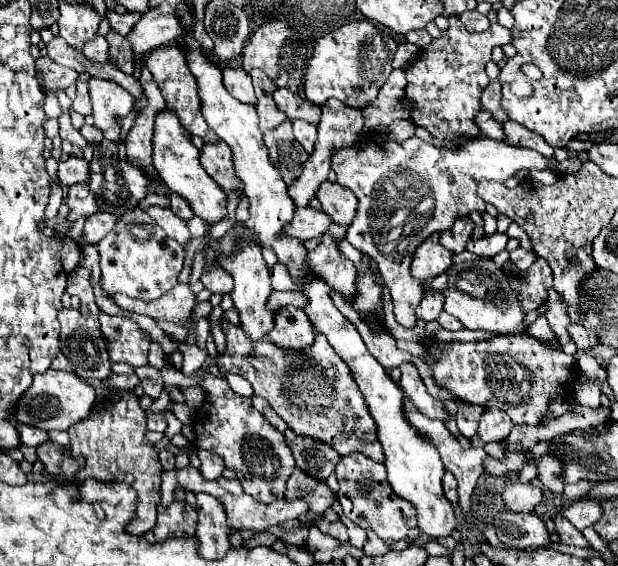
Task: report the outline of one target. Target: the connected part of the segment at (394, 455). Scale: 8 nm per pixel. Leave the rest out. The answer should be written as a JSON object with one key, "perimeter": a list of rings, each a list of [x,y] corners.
{"perimeter":[[[187,37],[185,41],[187,41],[187,67],[193,73],[193,77],[197,79],[199,95],[201,95],[201,111],[205,115],[205,121],[219,135],[219,139],[223,139],[231,147],[235,171],[241,177],[241,181],[245,183],[243,191],[245,191],[245,197],[249,199],[251,229],[259,237],[261,245],[273,249],[279,263],[283,263],[287,267],[293,283],[297,285],[297,291],[307,297],[307,305],[305,305],[307,319],[313,323],[313,327],[317,331],[325,333],[325,337],[331,343],[331,347],[335,349],[335,353],[351,369],[351,375],[353,375],[355,383],[359,385],[359,391],[367,403],[369,415],[375,421],[377,439],[383,445],[383,453],[385,453],[387,479],[389,479],[393,491],[415,505],[417,521],[419,521],[419,527],[423,533],[433,535],[433,537],[451,535],[451,531],[457,527],[457,521],[455,521],[453,505],[445,499],[443,489],[441,489],[441,477],[443,477],[445,469],[443,469],[439,451],[433,447],[429,437],[421,435],[407,421],[405,393],[403,393],[401,385],[397,381],[393,381],[389,377],[387,369],[377,363],[377,359],[367,351],[367,345],[363,343],[357,327],[335,307],[335,303],[331,299],[331,293],[333,293],[331,285],[325,279],[313,275],[311,259],[307,257],[309,251],[307,251],[305,243],[301,239],[293,239],[293,237],[285,235],[285,229],[293,221],[297,207],[295,207],[293,199],[289,197],[287,185],[281,179],[279,171],[273,167],[273,163],[269,163],[271,159],[269,159],[269,151],[263,143],[263,133],[259,129],[259,119],[257,119],[255,107],[237,101],[225,89],[225,85],[221,81],[221,69],[217,65],[213,65],[211,61],[207,61],[201,47],[193,39]]]}

